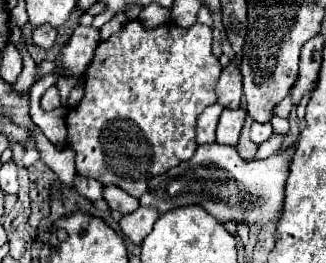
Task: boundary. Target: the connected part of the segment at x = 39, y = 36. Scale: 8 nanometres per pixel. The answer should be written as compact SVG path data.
M40 26L40 28L34 28L32 40L40 48L52 48L52 44L56 42L56 36L58 36L58 32L52 26Z

